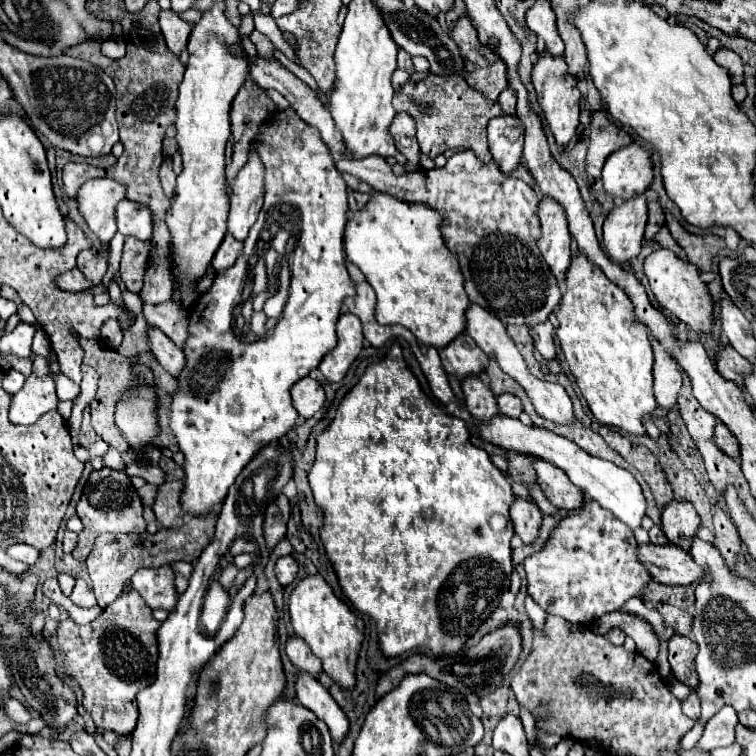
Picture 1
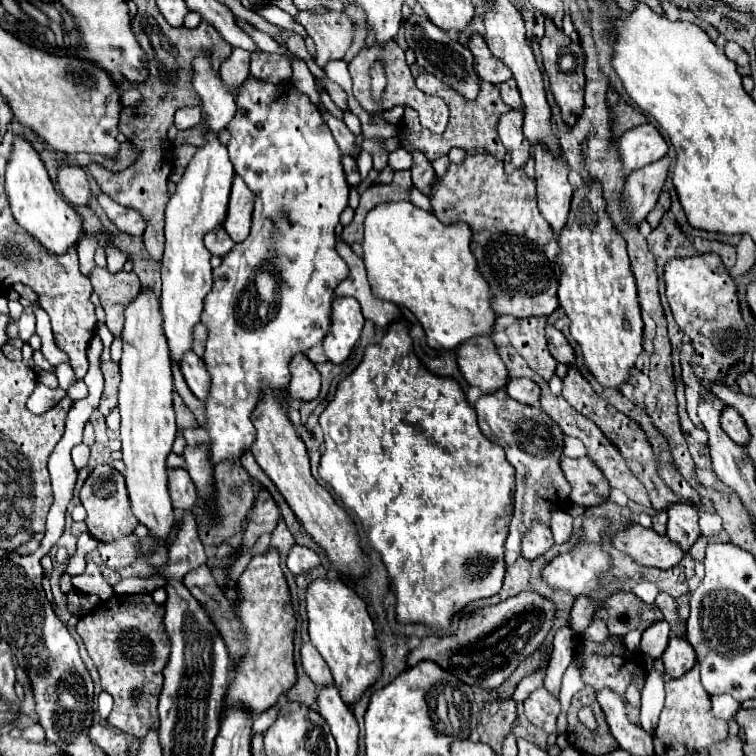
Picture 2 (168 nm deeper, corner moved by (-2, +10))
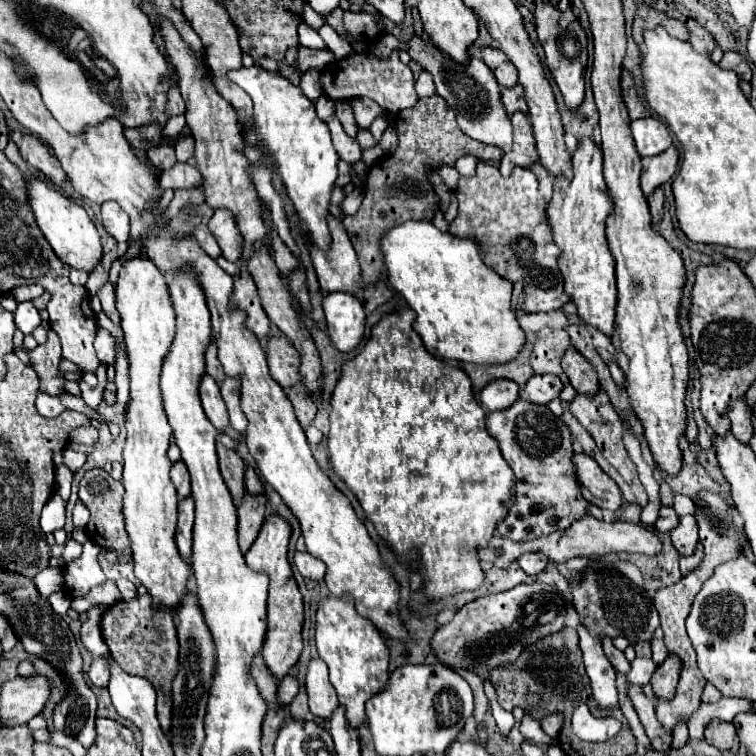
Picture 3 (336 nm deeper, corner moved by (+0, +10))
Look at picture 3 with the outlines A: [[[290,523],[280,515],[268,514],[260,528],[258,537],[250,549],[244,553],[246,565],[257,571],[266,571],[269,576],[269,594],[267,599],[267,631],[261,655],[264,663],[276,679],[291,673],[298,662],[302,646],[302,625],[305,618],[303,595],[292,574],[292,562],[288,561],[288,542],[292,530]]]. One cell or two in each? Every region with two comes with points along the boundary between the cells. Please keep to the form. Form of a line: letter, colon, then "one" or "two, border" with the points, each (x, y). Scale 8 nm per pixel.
A: one

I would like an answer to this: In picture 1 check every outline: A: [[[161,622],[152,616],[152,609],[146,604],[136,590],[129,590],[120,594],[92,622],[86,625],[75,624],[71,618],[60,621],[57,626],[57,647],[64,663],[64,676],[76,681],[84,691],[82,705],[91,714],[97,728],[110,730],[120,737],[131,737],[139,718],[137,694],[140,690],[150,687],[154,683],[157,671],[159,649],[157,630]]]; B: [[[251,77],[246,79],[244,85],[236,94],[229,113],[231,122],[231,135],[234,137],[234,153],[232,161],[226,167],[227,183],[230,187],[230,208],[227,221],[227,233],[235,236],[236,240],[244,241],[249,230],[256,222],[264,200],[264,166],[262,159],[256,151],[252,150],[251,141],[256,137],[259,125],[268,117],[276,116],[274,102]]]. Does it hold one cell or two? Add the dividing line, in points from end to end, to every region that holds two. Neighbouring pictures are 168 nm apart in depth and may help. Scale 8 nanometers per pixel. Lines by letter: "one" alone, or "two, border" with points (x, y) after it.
A: one
B: two, border (251, 149), (248, 152), (246, 163), (237, 172), (230, 184)

